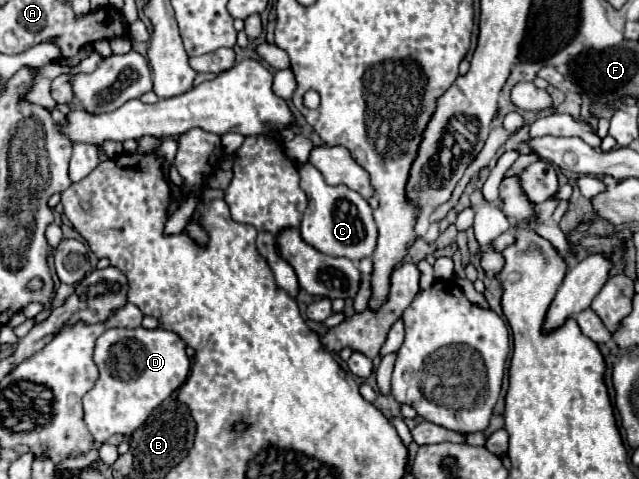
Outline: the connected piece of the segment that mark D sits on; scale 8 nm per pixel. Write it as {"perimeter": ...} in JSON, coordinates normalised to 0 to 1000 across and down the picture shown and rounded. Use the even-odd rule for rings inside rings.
{"perimeter":[[[171,687],[164,691],[149,720],[149,758],[155,766],[155,795],[130,829],[133,883],[152,925],[164,925],[174,908],[192,904],[202,908],[218,896],[236,858],[249,850],[274,812],[280,812],[296,783],[296,745],[290,737],[290,716],[268,691],[258,687]]]}

